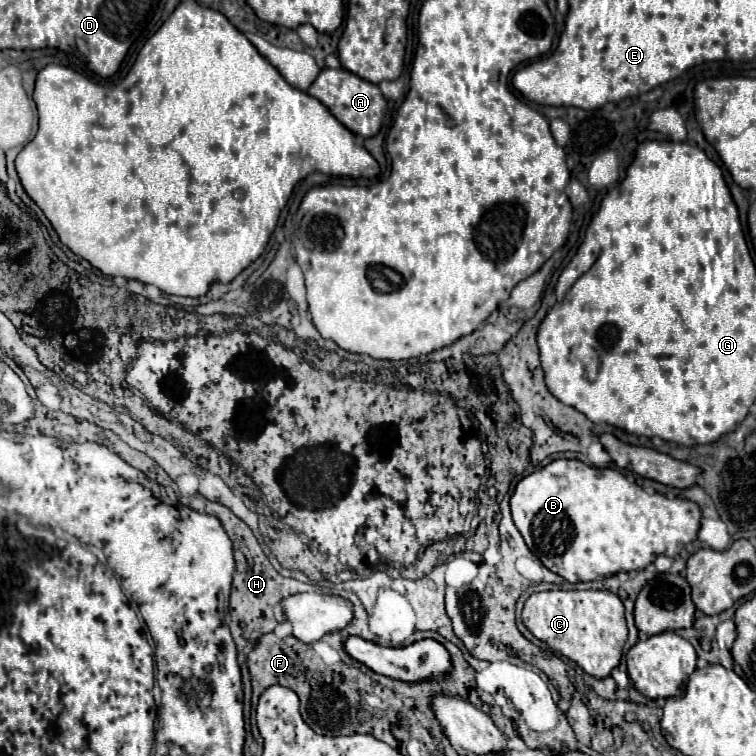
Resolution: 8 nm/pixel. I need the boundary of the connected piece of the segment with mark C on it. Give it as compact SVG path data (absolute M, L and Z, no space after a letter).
M550 590L532 594L524 604L522 620L538 640L576 662L594 678L610 676L612 668L620 664L622 646L628 638L624 604L606 590Z

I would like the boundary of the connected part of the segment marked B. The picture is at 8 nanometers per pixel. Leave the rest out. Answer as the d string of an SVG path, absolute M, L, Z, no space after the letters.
M554 460L548 466L524 476L510 498L510 510L516 528L532 554L564 580L590 582L616 572L634 572L646 568L658 556L678 556L692 542L700 528L698 504L682 497L669 498L659 492L642 490L635 478L617 468L594 468L582 460Z

